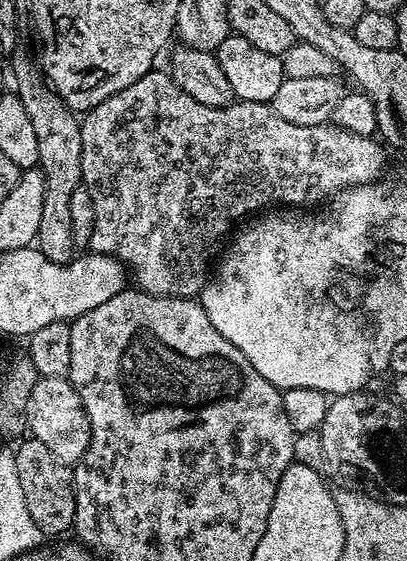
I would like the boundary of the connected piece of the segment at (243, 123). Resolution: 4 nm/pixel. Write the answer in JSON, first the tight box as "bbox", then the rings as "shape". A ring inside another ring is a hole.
{"bbox":[81,69,387,299],"shape":[[[160,69],[148,71],[146,75],[139,77],[139,81],[135,81],[135,85],[127,85],[127,89],[115,93],[107,101],[84,112],[81,119],[81,136],[83,137],[81,181],[88,187],[91,201],[95,205],[95,229],[91,233],[89,247],[99,255],[117,256],[131,272],[132,278],[133,275],[137,278],[136,286],[148,295],[174,295],[176,299],[200,296],[201,290],[211,278],[213,250],[225,234],[228,236],[234,230],[233,221],[251,212],[254,214],[272,207],[305,207],[320,204],[349,187],[376,182],[382,178],[387,161],[386,148],[372,136],[345,131],[333,123],[319,126],[294,125],[291,121],[279,117],[270,104],[263,102],[237,99],[227,106],[217,108],[203,105],[181,91],[173,76],[165,71],[161,72]]]}

